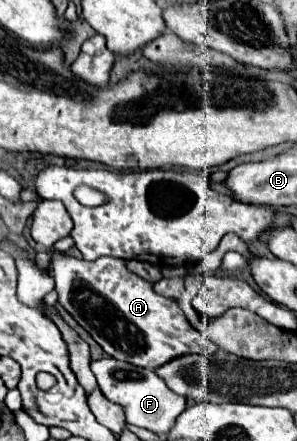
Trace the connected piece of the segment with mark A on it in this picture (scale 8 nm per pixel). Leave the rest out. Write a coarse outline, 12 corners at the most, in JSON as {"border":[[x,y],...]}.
{"border":[[52,253],[58,303],[154,371],[216,343],[122,259]]}

